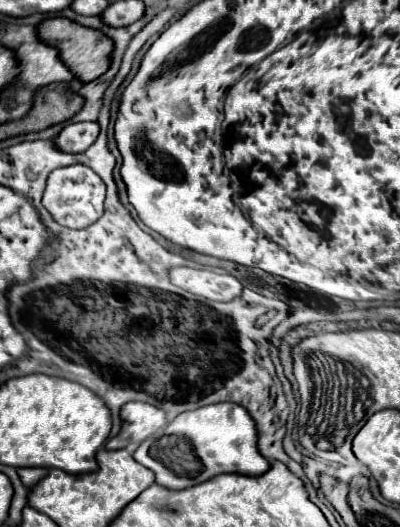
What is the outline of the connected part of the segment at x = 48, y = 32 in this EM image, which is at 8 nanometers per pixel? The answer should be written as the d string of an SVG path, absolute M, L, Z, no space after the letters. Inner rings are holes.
M45 18L43 22L37 24L37 38L41 38L41 42L45 42L47 46L57 48L61 62L81 82L91 82L109 68L109 54L113 50L113 42L111 42L111 38L101 34L99 30L79 26L67 18Z

